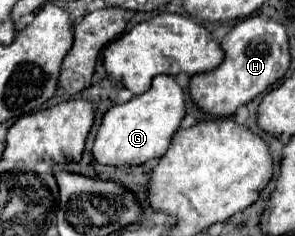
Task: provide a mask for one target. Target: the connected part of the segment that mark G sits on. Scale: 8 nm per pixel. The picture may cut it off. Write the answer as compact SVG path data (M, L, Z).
M157 75L147 93L135 95L127 103L111 107L97 131L93 155L103 165L143 165L149 159L163 157L185 117L187 93L173 75Z

